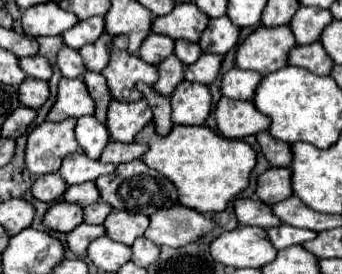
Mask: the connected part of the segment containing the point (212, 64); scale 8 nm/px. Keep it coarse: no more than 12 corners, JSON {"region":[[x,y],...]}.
{"region":[[204,53],[186,67],[184,79],[208,85],[216,79],[222,55]]}

